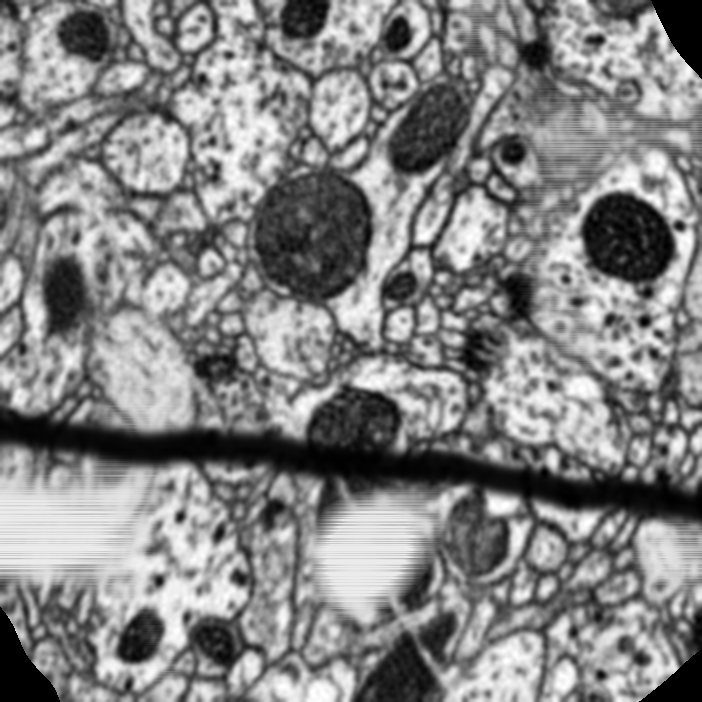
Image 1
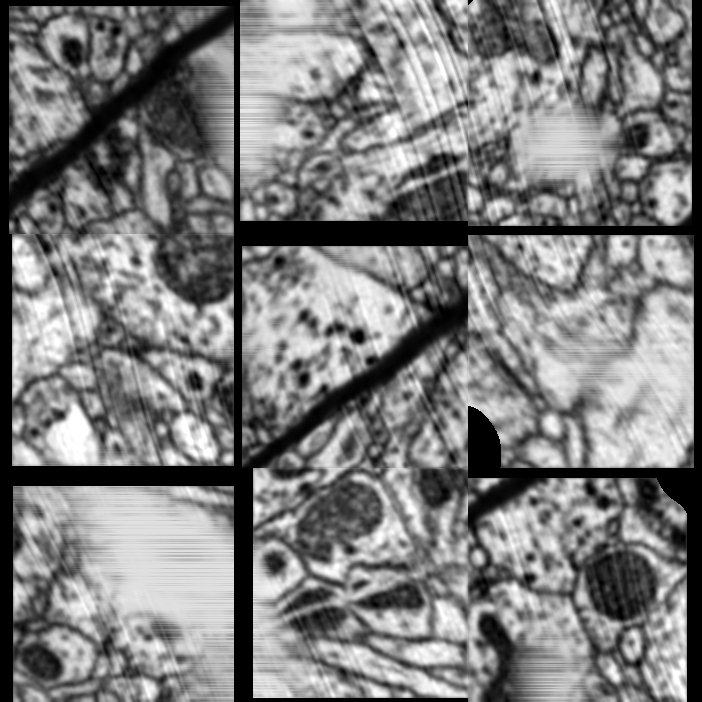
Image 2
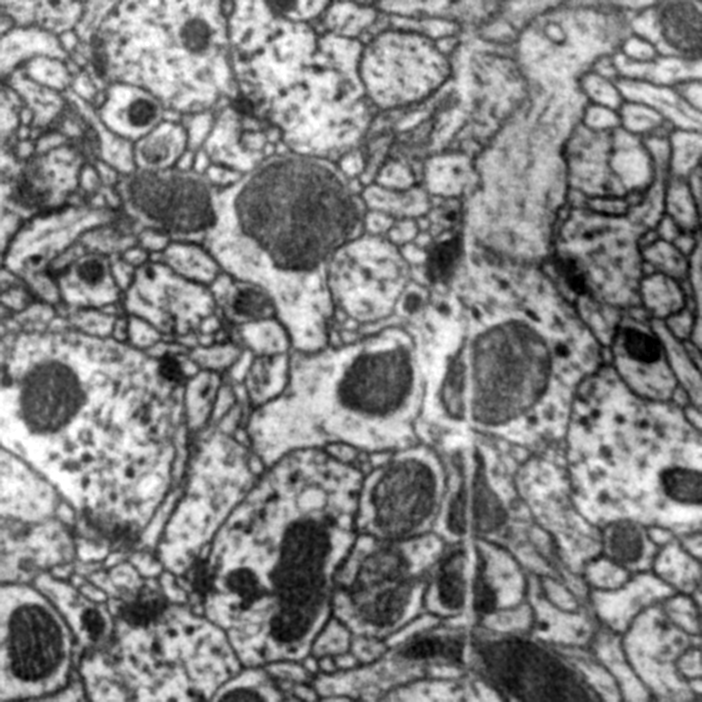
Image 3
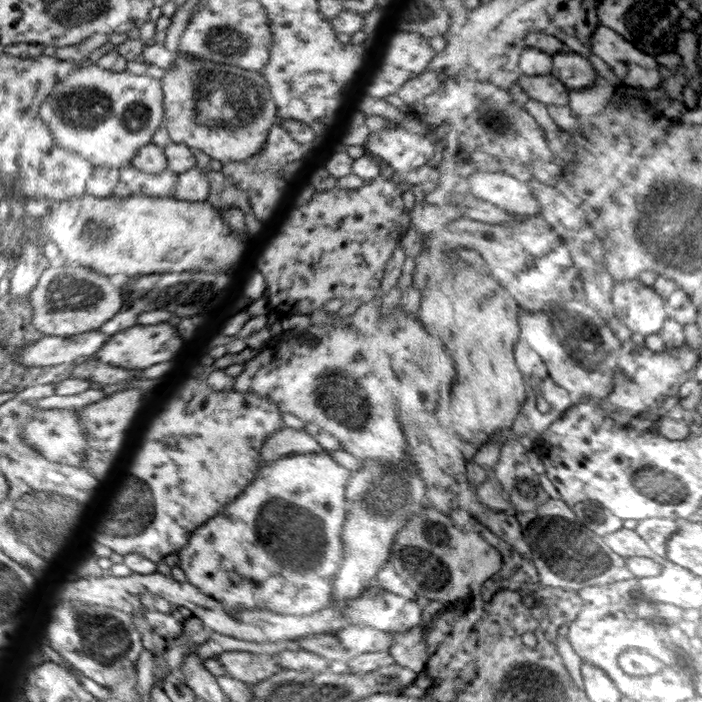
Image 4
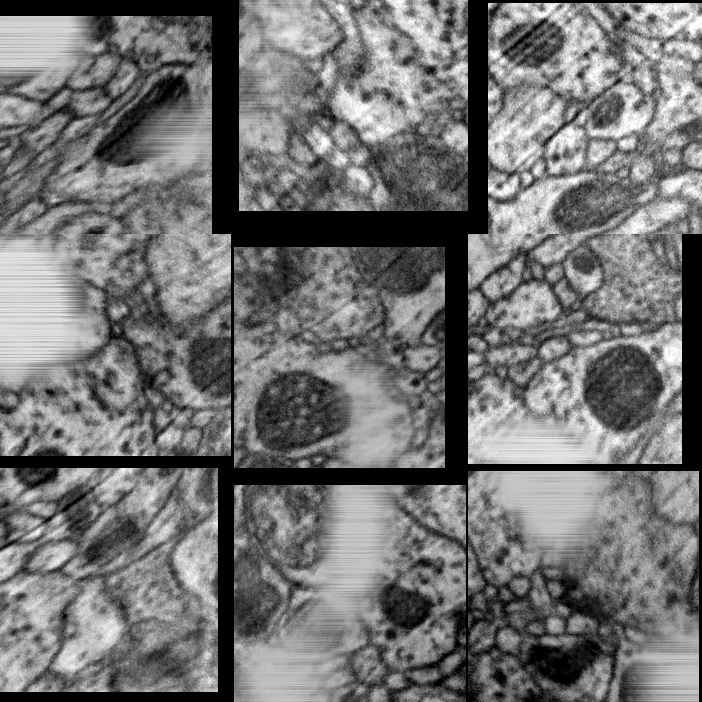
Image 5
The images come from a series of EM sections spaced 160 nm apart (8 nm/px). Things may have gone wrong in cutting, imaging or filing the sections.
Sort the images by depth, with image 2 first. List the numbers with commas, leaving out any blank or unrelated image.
2, 3, 1, 5, 4

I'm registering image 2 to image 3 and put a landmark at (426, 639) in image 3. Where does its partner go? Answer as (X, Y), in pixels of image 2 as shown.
(421, 521)

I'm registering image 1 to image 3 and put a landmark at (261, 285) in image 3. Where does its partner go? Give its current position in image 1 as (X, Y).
(378, 281)

